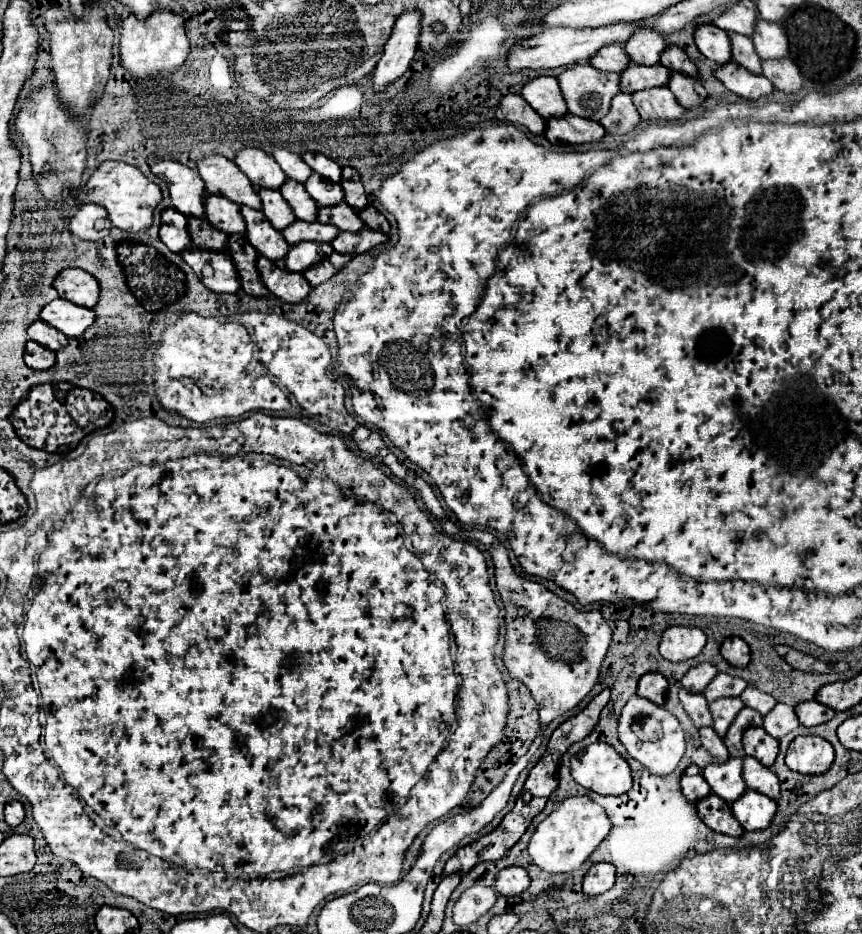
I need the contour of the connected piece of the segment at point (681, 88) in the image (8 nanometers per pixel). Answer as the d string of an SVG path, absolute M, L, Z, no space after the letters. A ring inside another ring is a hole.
M669 72L669 82L667 82L669 90L675 94L677 102L683 108L693 108L703 104L703 100L707 98L705 88L701 86L701 82L697 78L685 76L683 72Z

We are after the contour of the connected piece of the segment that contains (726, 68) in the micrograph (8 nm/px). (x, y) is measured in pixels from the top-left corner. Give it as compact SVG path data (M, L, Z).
M727 62L721 68L713 70L713 76L731 92L735 92L741 98L747 100L757 100L761 96L771 94L773 86L769 84L769 80L765 76L753 74L749 70L745 70L743 66L739 66L737 62Z

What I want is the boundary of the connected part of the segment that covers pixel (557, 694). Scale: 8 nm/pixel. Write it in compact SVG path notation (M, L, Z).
M495 540L489 546L495 564L495 580L505 604L505 666L509 674L521 680L533 694L541 728L563 712L573 710L593 688L599 676L601 662L611 642L611 628L599 610L579 612L545 586L523 580L513 572L507 548Z

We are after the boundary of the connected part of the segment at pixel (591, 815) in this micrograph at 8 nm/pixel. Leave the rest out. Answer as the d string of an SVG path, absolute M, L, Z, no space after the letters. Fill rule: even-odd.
M589 796L565 798L535 830L529 840L529 856L545 872L573 872L577 870L609 834L609 818L605 810Z

